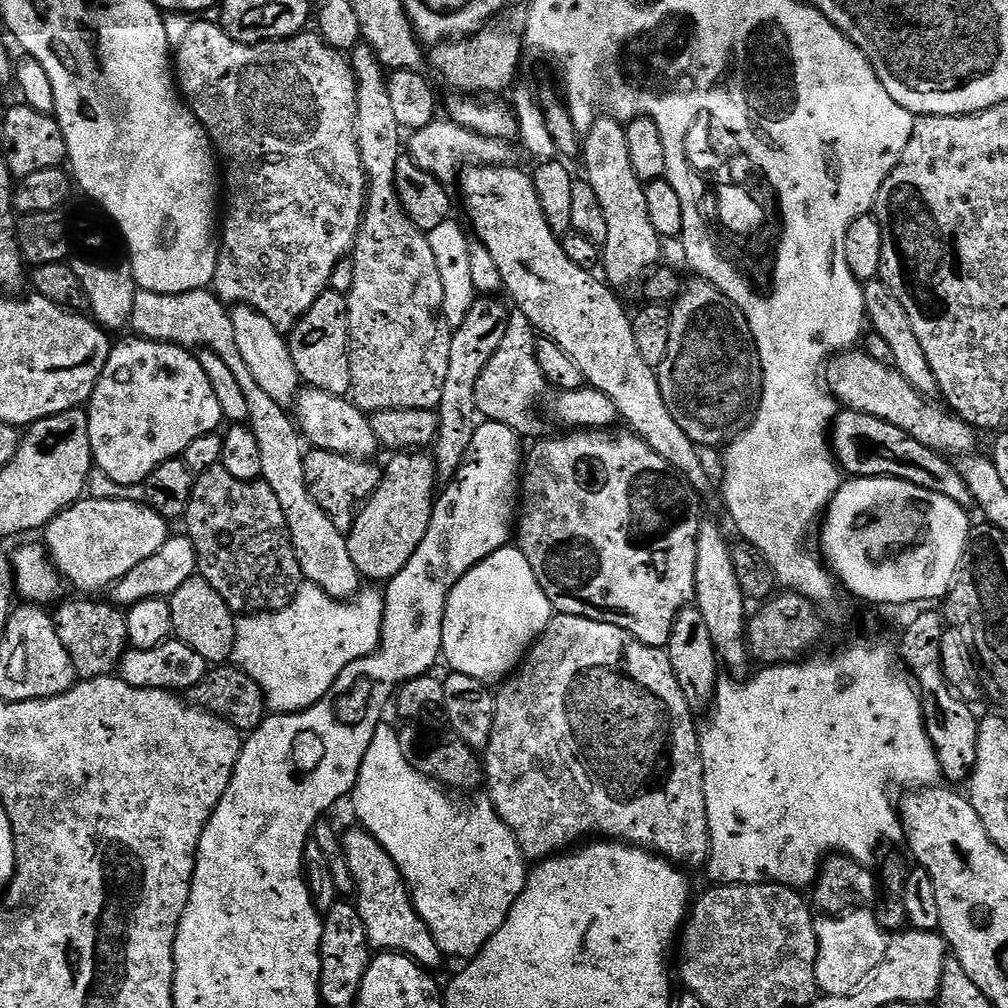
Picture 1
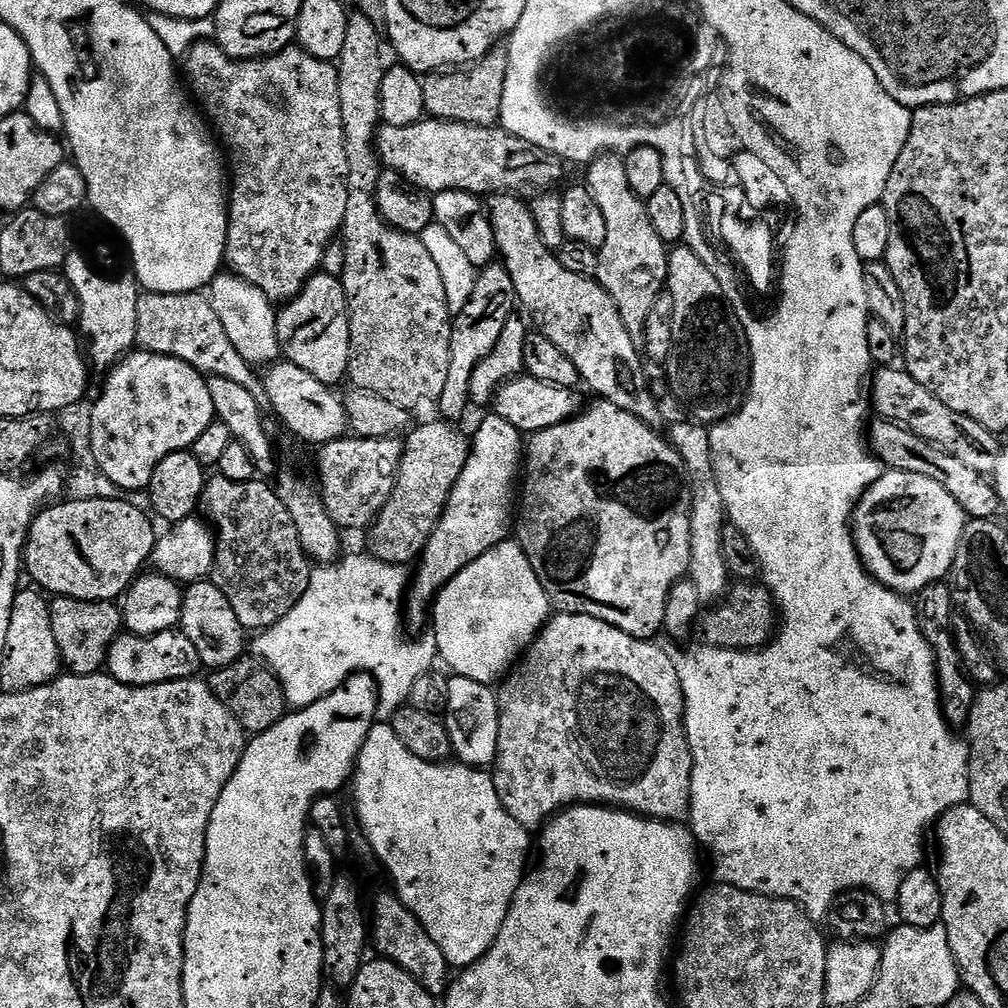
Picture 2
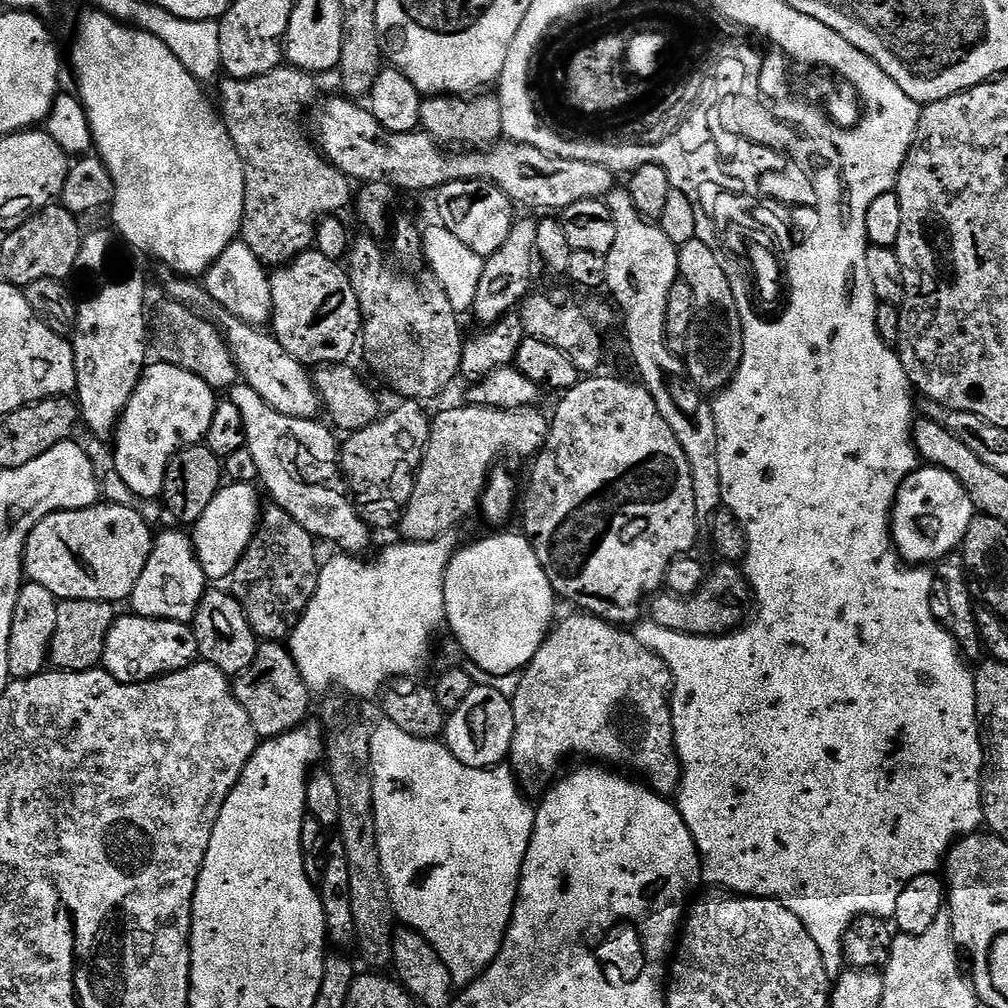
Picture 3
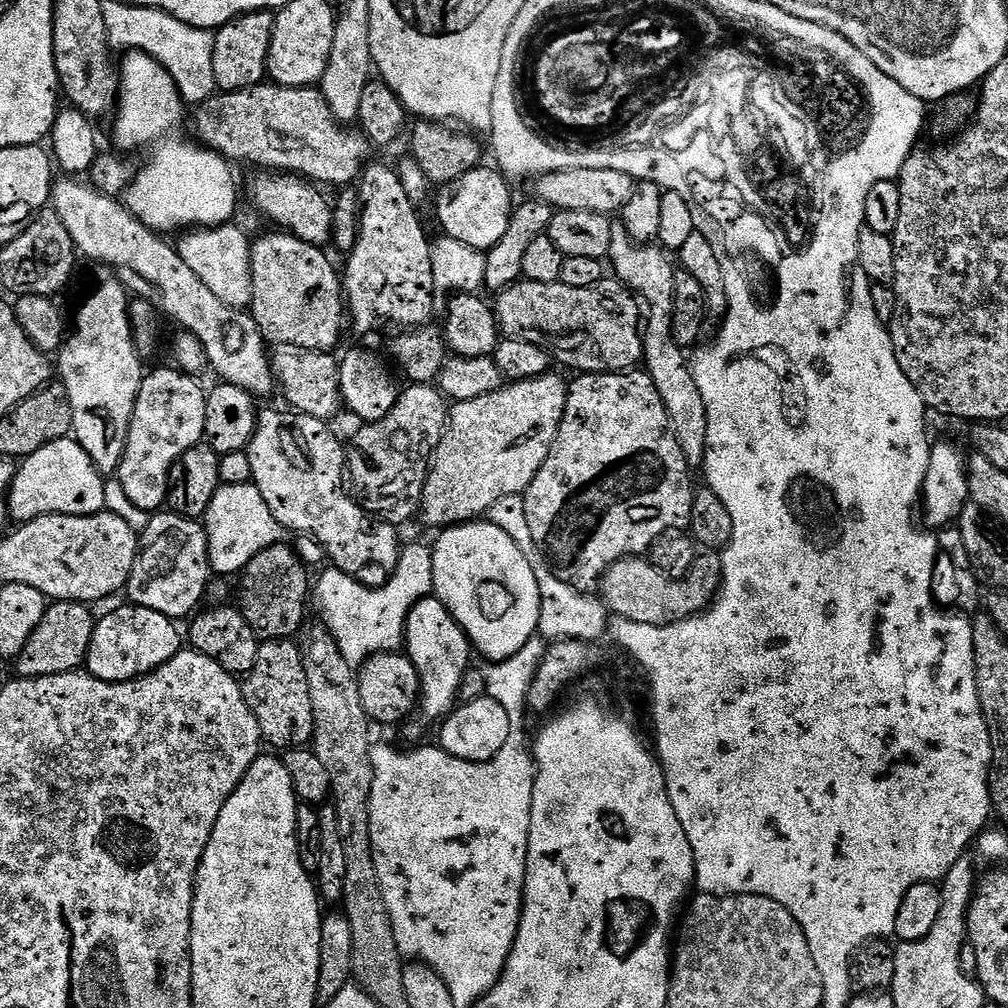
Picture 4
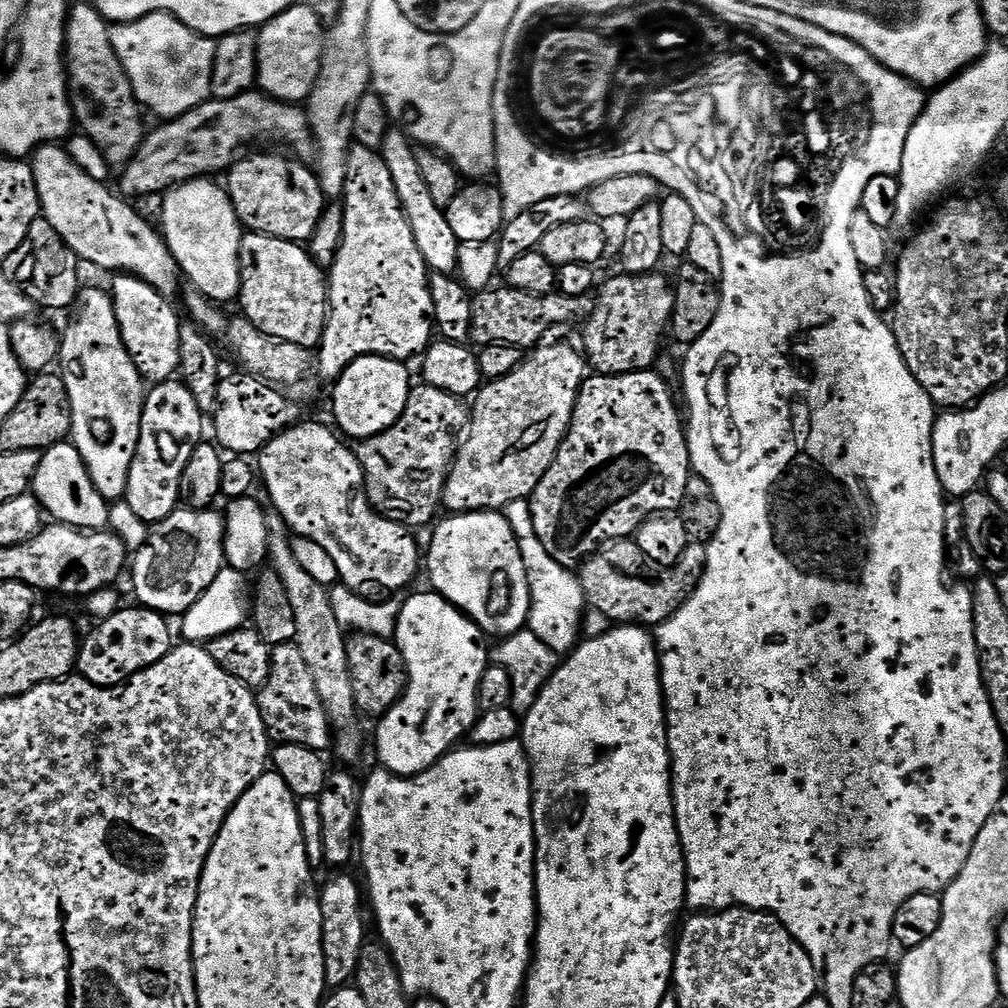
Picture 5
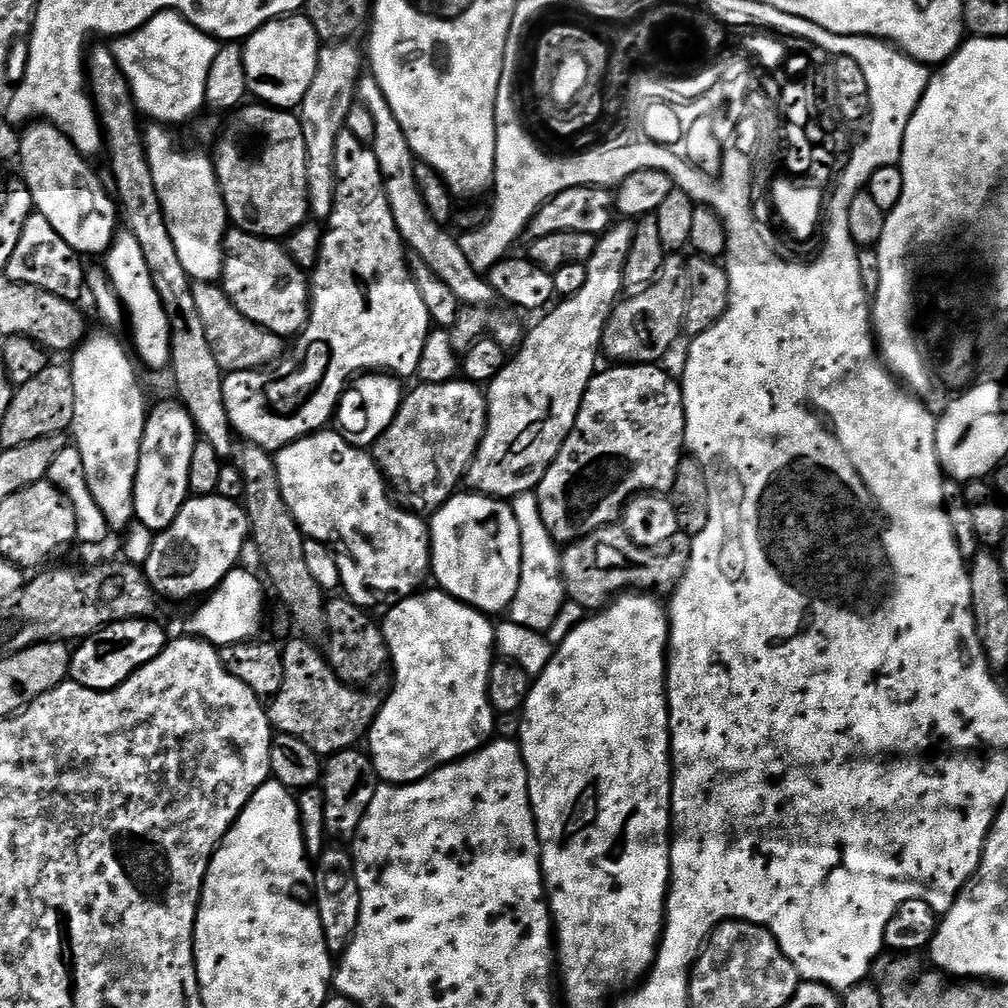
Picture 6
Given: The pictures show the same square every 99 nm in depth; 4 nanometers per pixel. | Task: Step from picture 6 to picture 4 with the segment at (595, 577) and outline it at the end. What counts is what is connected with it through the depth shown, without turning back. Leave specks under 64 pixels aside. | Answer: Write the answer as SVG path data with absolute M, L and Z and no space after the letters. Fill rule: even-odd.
M719 551L697 555L694 566L680 580L662 574L647 559L629 558L611 564L602 581L602 600L612 616L630 618L646 626L670 626L712 607L721 582ZM604 592L604 594L603 594Z

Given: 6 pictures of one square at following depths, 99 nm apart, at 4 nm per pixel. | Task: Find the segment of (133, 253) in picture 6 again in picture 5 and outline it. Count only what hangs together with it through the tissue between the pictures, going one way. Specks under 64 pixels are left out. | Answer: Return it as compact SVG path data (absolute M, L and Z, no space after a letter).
M119 273L113 277L110 292L118 318L123 344L143 379L150 384L160 384L173 379L180 369L181 317L171 303L173 301L150 286L145 280L131 273Z

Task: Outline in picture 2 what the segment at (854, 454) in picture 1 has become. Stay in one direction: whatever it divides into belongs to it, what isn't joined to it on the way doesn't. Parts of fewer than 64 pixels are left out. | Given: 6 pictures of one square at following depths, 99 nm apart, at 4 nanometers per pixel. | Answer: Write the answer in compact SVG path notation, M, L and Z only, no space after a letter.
M880 418L876 422L872 428L872 436L870 432L870 448L881 465L889 464L890 467L897 468L900 474L934 478L934 482L946 486L946 490L956 499L965 517L988 522L995 517L992 515L997 515L1001 507L1000 501L993 485L983 475L968 469L958 459L948 456L940 448L909 432L905 427L892 423L891 420Z

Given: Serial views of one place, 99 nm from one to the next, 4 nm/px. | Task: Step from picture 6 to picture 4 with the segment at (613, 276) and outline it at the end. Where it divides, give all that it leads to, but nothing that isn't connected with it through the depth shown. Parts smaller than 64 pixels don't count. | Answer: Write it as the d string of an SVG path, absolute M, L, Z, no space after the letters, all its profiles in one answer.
M549 374L509 383L482 398L453 403L444 437L430 460L432 469L424 477L419 519L443 530L479 521L500 498L523 494L554 446L567 397L566 380Z

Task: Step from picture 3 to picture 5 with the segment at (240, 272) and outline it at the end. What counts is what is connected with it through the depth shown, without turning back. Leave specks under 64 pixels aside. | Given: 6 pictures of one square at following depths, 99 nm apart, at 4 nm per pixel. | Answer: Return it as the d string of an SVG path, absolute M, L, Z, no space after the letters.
M197 178L185 180L175 188L169 188L163 193L164 200L164 228L162 235L168 244L170 254L176 260L183 279L193 284L195 291L207 300L224 306L227 300L235 301L240 294L240 237L242 225L238 214L234 210L232 200L228 197L227 187L216 185L212 178Z

